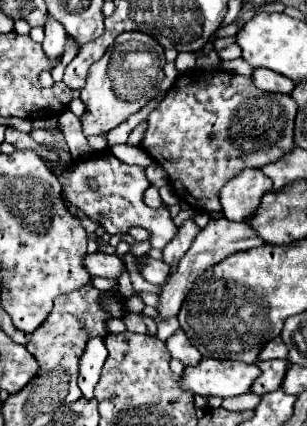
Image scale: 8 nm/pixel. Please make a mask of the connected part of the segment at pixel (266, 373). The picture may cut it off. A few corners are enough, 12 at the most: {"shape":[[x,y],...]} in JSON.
{"shape":[[257,362],[261,376],[251,392],[263,396],[281,388],[291,362]]}

